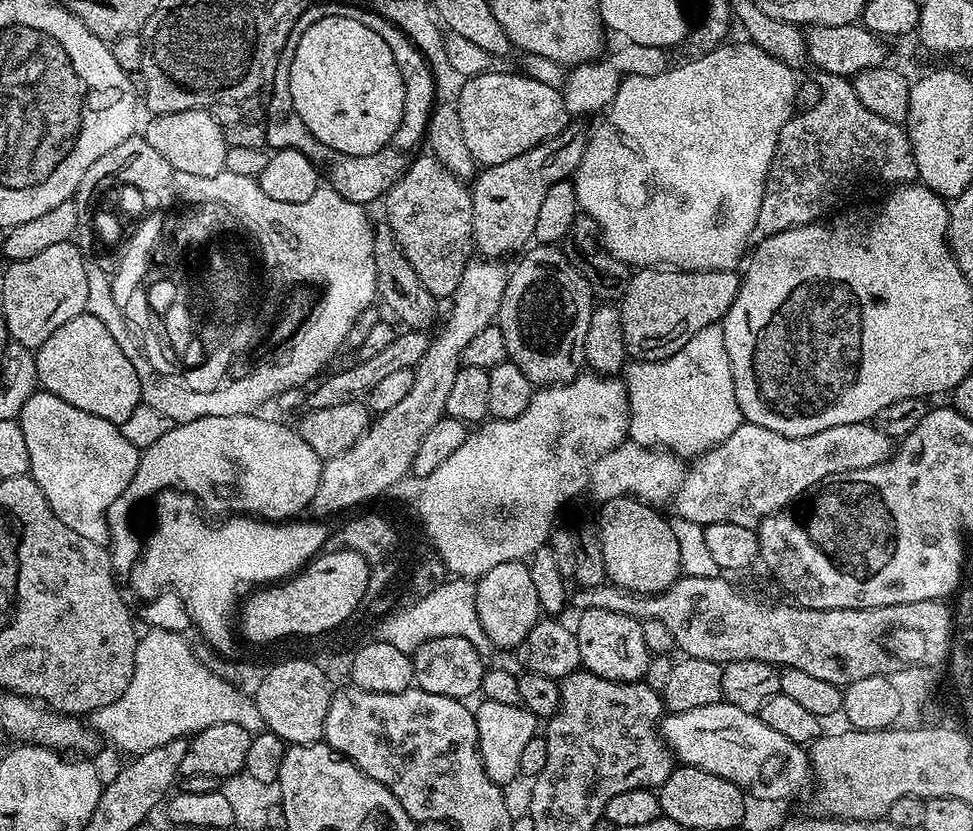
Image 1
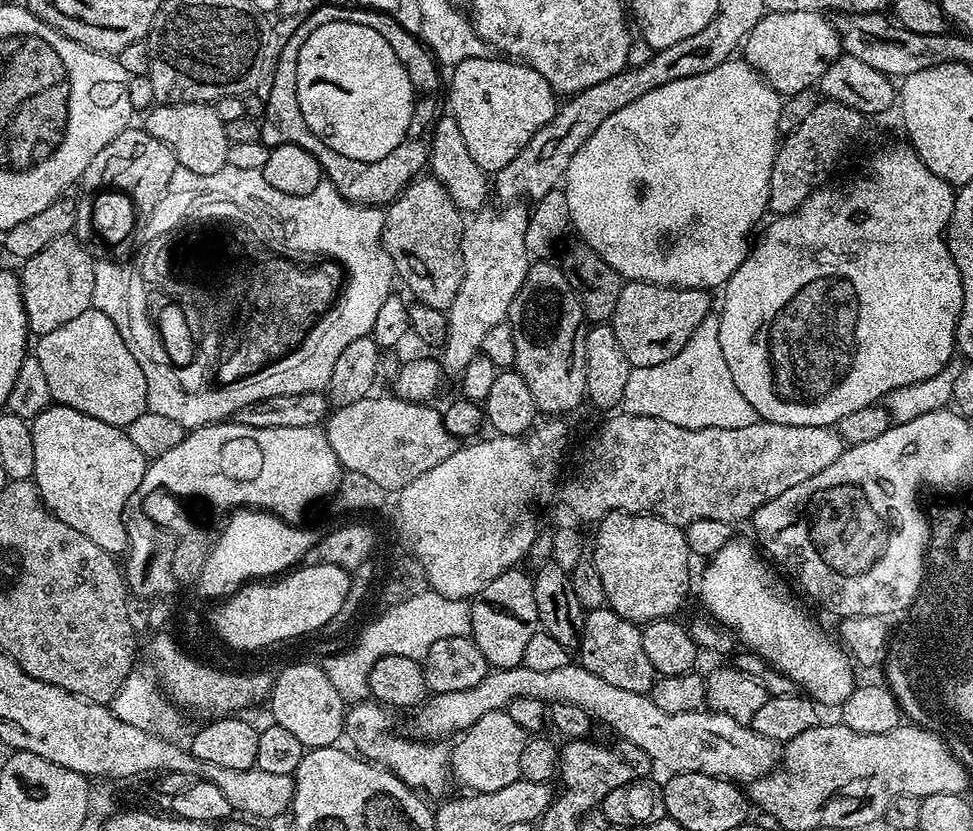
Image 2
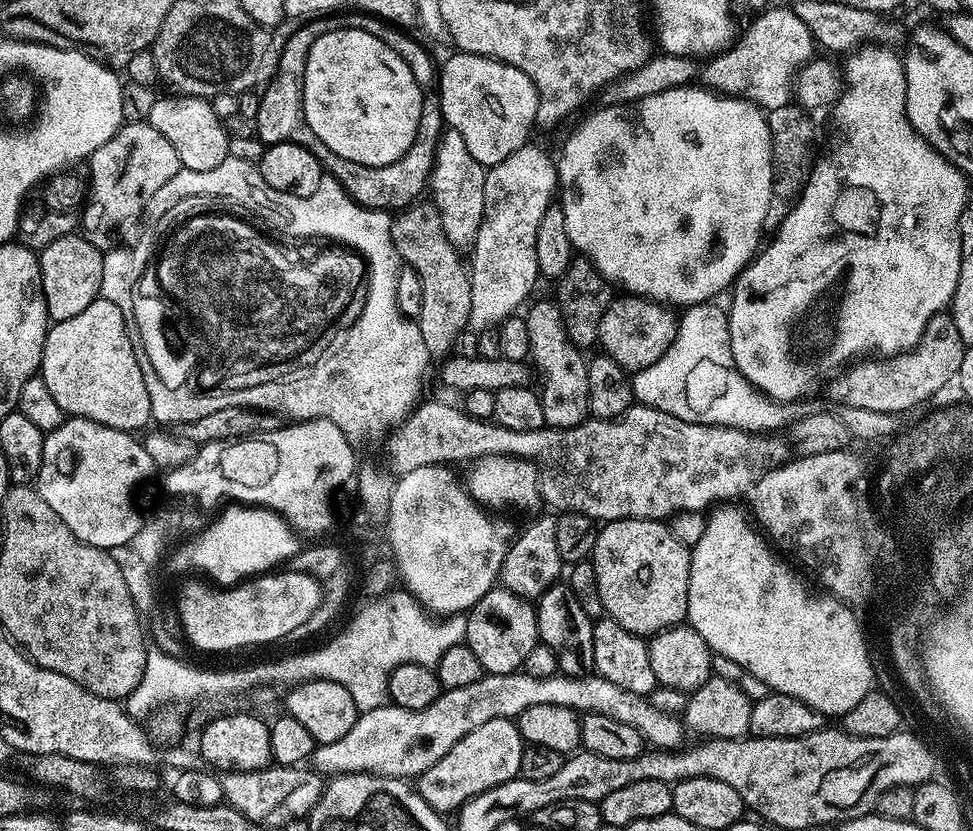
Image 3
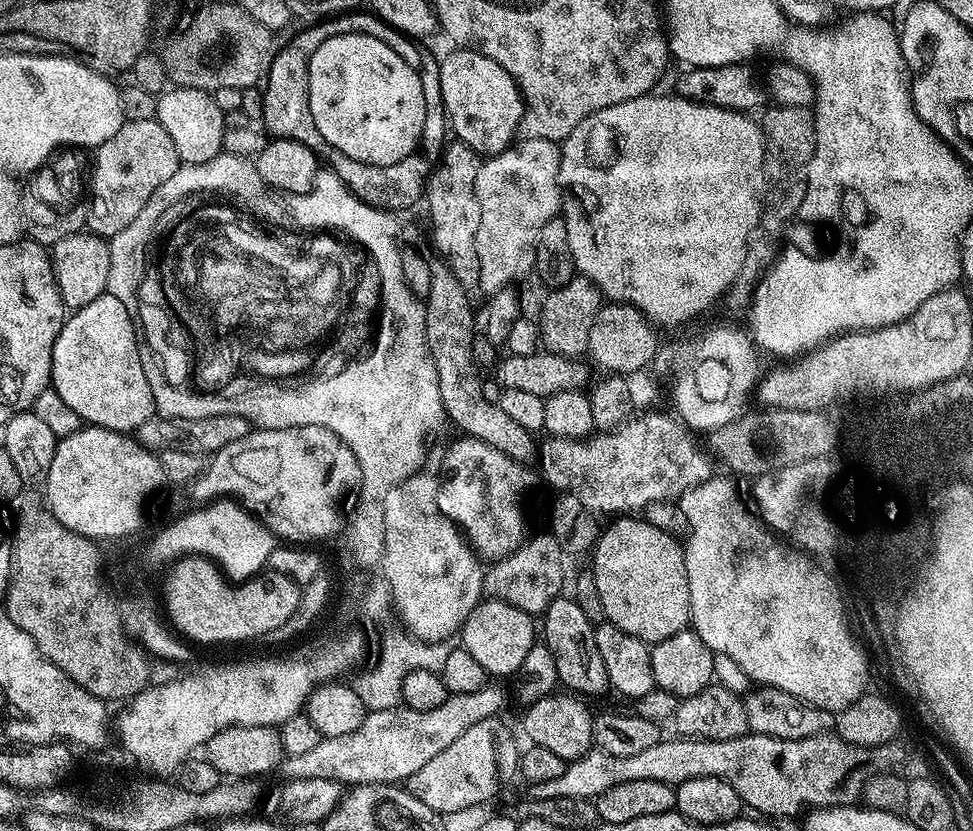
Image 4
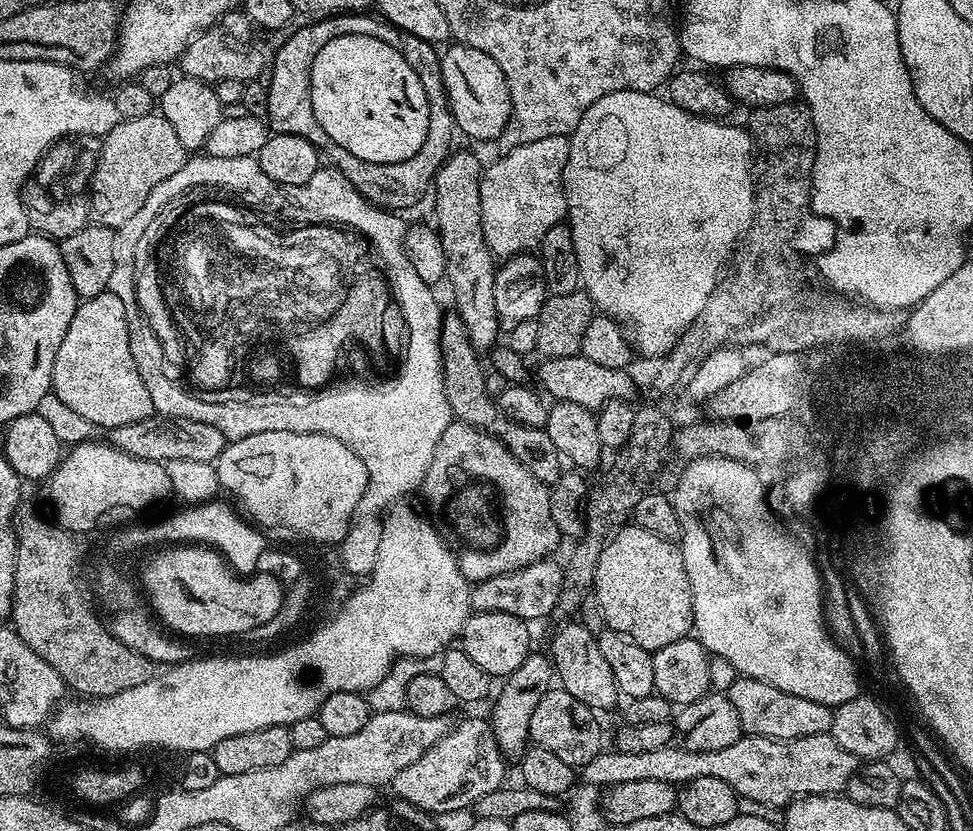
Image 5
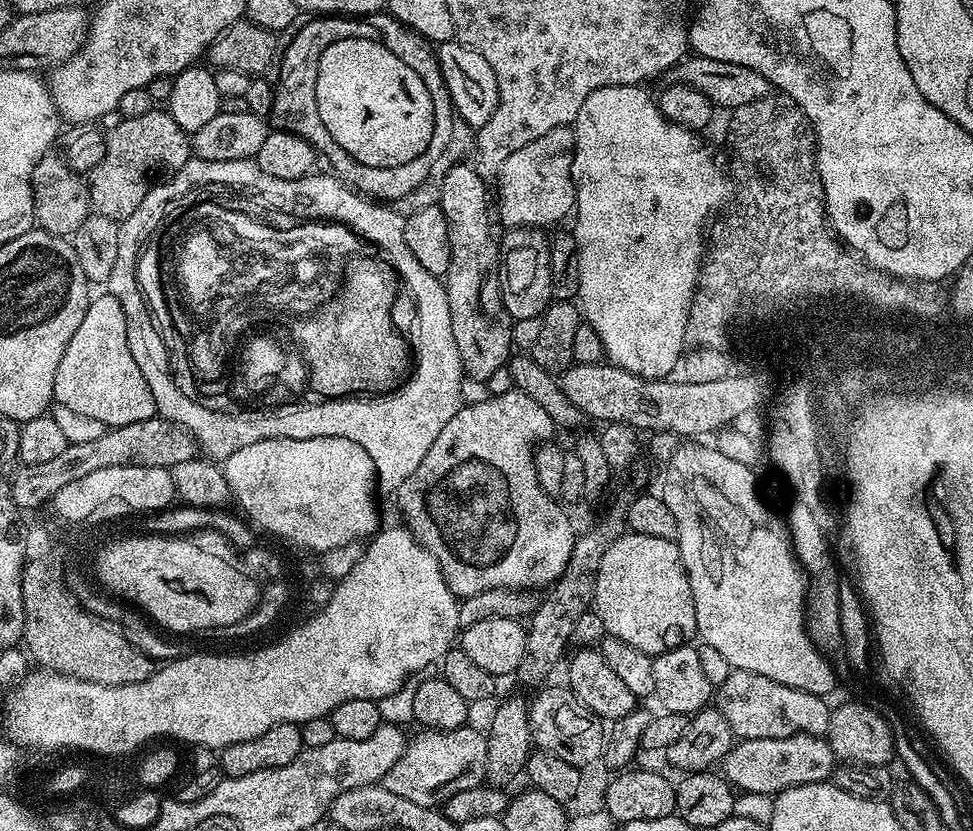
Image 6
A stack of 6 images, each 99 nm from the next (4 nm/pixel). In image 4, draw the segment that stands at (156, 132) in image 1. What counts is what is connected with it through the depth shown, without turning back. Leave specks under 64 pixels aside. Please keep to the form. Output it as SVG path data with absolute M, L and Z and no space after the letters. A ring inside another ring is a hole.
M169 87L156 97L156 121L170 134L174 141L174 150L178 150L181 161L186 164L210 162L212 158L224 151L225 112L218 110L212 93L203 92L201 88Z

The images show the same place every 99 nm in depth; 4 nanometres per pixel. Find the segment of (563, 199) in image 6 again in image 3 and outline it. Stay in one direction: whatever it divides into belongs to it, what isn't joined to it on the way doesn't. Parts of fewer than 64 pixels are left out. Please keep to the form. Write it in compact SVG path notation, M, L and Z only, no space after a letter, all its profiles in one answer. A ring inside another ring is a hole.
M532 142L523 144L518 150L514 150L514 154L510 154L510 158L498 162L493 168L487 169L484 173L484 189L486 190L484 217L482 218L482 226L478 226L478 238L470 252L470 255L472 255L472 264L470 260L470 318L468 319L468 323L476 330L495 329L506 317L513 315L519 309L516 307L520 303L523 305L529 299L527 296L531 294L532 287L535 286L536 280L538 281L538 277L540 276L540 271L538 270L538 254L534 254L534 238L538 234L538 222L542 222L542 214L546 214L548 207L554 203L554 197L558 192L558 177L556 175L556 160L549 159L547 154L542 149L535 148L534 144Z

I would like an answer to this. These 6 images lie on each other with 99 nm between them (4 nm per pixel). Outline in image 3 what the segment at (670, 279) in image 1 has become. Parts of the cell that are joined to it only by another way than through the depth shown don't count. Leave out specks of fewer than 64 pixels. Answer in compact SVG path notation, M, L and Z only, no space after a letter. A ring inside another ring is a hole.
M631 294L617 295L610 302L606 314L602 314L602 326L598 341L603 355L614 358L618 366L622 366L629 374L641 372L646 366L654 366L666 350L670 350L670 342L676 337L678 316L672 312L669 305L649 300L647 296L633 296Z

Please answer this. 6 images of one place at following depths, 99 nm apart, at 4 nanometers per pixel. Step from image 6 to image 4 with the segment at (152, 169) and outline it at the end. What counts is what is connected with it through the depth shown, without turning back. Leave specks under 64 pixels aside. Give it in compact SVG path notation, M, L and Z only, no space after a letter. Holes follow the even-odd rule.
M156 119L146 122L125 120L121 128L116 129L106 142L102 142L100 147L95 149L94 156L96 161L93 159L90 164L90 207L86 228L95 236L105 238L118 234L118 230L126 230L126 226L130 226L130 222L138 218L142 206L150 202L150 194L154 194L154 190L158 190L162 182L167 182L182 163L178 150L174 150L174 141L171 140L170 134L162 130Z

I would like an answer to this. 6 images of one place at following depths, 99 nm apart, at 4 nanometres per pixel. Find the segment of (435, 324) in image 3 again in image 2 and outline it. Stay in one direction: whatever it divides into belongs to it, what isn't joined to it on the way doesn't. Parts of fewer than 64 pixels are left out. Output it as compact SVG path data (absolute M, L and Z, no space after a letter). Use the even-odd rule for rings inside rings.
M431 174L421 175L406 186L406 190L400 193L395 200L383 209L384 225L380 241L390 254L392 259L392 271L397 277L404 279L404 284L416 295L415 299L419 303L447 310L452 305L454 298L458 294L458 286L462 286L464 277L464 263L462 262L462 246L460 239L464 233L462 227L462 213L459 206L446 194L442 182L438 182Z

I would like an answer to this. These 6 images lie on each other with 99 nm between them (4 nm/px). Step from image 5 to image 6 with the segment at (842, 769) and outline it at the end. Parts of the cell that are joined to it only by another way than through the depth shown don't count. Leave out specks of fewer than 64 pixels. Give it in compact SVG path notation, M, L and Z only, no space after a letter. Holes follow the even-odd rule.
M819 736L790 738L754 738L733 743L722 761L722 775L735 789L753 792L756 796L775 797L777 792L803 784L823 784L833 775L838 761L827 739Z

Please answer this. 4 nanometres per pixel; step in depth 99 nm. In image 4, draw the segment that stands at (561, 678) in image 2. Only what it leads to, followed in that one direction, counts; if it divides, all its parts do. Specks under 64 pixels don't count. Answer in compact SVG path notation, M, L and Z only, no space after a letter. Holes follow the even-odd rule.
M489 682L482 690L474 690L470 694L449 695L442 706L435 710L410 710L403 706L368 712L362 726L354 730L354 734L338 734L338 738L323 737L318 746L314 746L299 758L287 757L282 765L285 777L298 778L330 778L337 780L342 786L357 784L396 784L407 781L414 770L426 766L430 758L442 754L454 738L458 738L470 726L477 722L491 720L501 715L504 708L504 692L499 683Z

